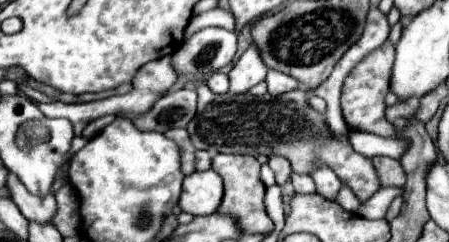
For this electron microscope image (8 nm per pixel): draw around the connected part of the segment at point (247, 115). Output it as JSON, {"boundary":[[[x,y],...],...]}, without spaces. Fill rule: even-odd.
{"boundary":[[[197,86],[199,104],[197,114],[189,122],[187,130],[191,142],[199,150],[207,150],[211,154],[277,154],[285,156],[293,172],[311,174],[317,166],[329,166],[343,184],[347,184],[359,202],[367,202],[381,186],[377,170],[371,158],[355,152],[349,144],[347,136],[335,138],[325,122],[325,116],[309,106],[309,94],[305,90],[291,90],[281,96],[253,96],[245,94],[213,94],[209,86]]]}

